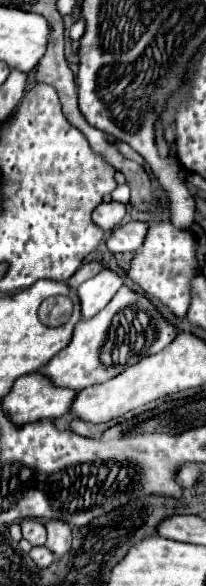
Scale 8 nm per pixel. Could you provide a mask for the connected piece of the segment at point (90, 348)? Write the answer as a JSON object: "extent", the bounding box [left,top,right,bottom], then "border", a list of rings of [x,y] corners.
{"extent":[42,286,178,390],"border":[[[122,286],[122,288],[116,292],[116,296],[114,296],[92,320],[84,320],[84,318],[82,318],[82,320],[76,324],[72,342],[70,342],[60,354],[56,354],[56,356],[48,362],[48,366],[42,368],[42,374],[46,374],[48,378],[52,378],[52,382],[54,382],[56,386],[68,386],[68,388],[74,388],[74,390],[84,390],[86,386],[106,382],[106,380],[114,378],[116,374],[120,374],[120,370],[124,370],[126,366],[110,366],[110,368],[106,368],[106,366],[102,364],[102,360],[100,360],[100,352],[102,352],[102,346],[104,346],[104,342],[106,342],[106,338],[108,338],[108,330],[110,330],[112,318],[114,318],[116,314],[120,314],[126,306],[136,306],[138,310],[146,312],[148,318],[150,318],[150,326],[152,326],[152,330],[156,332],[156,340],[154,340],[148,348],[144,348],[144,352],[132,354],[132,356],[128,358],[128,364],[126,364],[126,366],[132,366],[132,364],[136,364],[140,358],[164,350],[164,348],[176,338],[178,328],[172,326],[172,324],[156,310],[156,306],[154,306],[144,294],[138,294],[138,292],[134,292],[132,288]]]}

